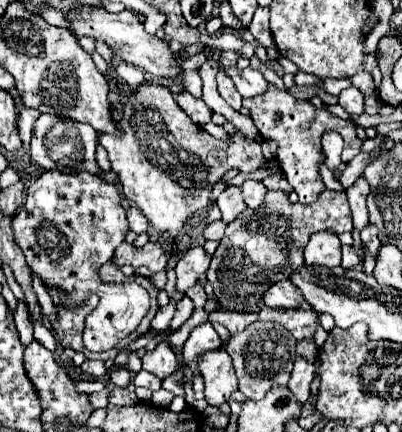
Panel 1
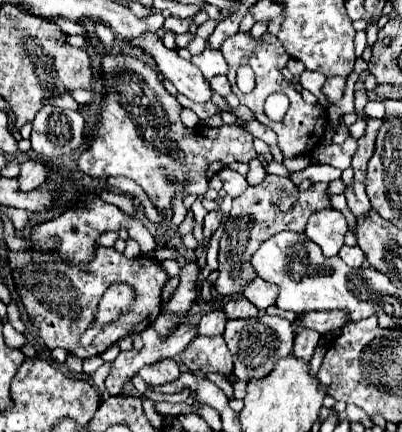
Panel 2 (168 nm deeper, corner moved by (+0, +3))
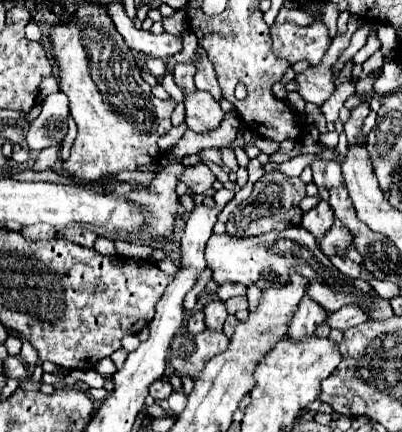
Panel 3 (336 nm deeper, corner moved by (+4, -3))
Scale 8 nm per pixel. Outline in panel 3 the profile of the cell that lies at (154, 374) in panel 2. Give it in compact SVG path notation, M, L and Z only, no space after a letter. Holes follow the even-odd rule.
M159 379L157 383L153 383L153 387L149 387L149 395L153 399L167 399L171 395L171 391L173 391L173 387L167 379Z

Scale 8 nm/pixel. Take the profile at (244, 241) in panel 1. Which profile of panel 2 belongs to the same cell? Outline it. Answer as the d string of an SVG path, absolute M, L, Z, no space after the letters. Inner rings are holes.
M267 173L259 185L249 187L241 197L233 199L231 217L225 225L223 235L221 235L219 277L215 281L217 293L219 295L241 293L243 287L251 279L255 279L255 271L253 271L249 259L259 249L259 245L283 229L303 233L307 219L315 211L321 211L327 207L331 207L331 203L327 197L327 185L325 183L313 183L307 191L299 191L291 179L271 175L271 173Z

